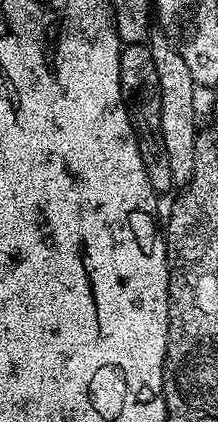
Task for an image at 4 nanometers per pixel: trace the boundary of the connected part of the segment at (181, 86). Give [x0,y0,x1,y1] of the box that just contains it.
[148,33,197,186]

